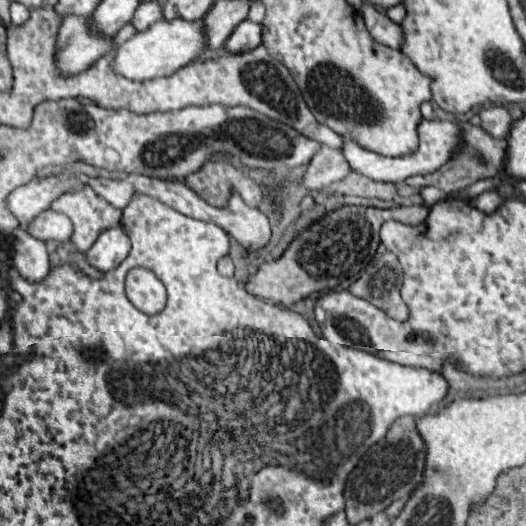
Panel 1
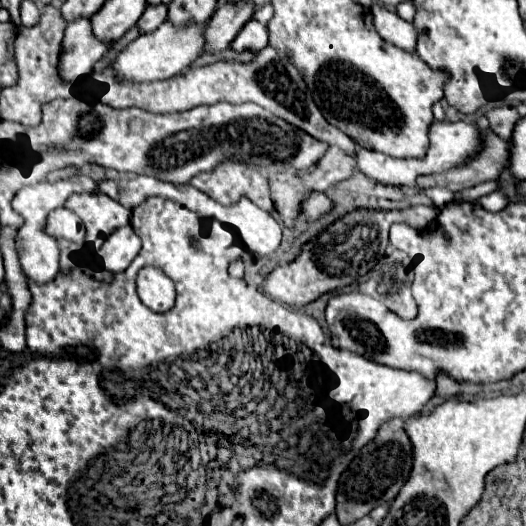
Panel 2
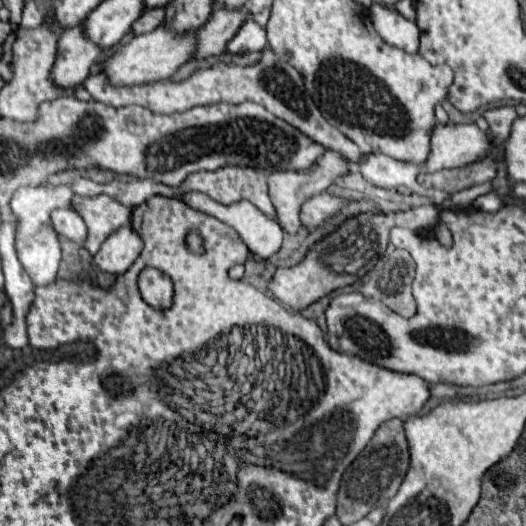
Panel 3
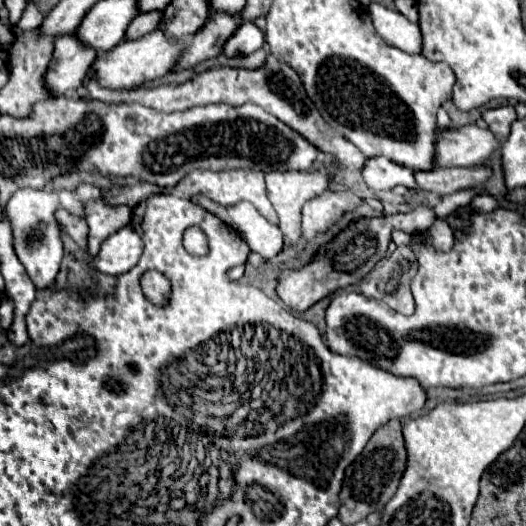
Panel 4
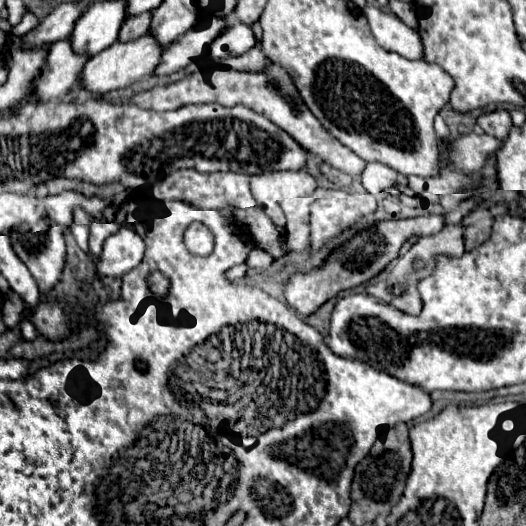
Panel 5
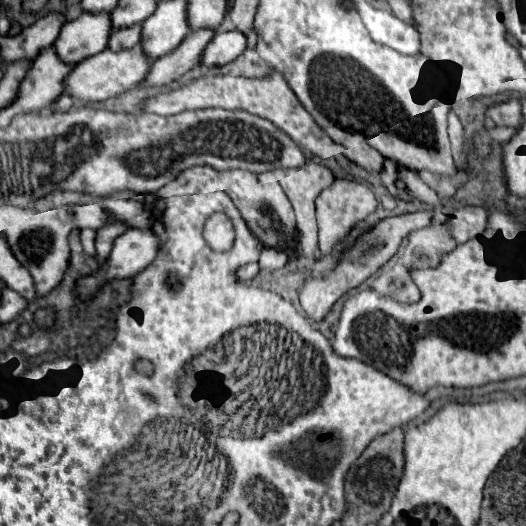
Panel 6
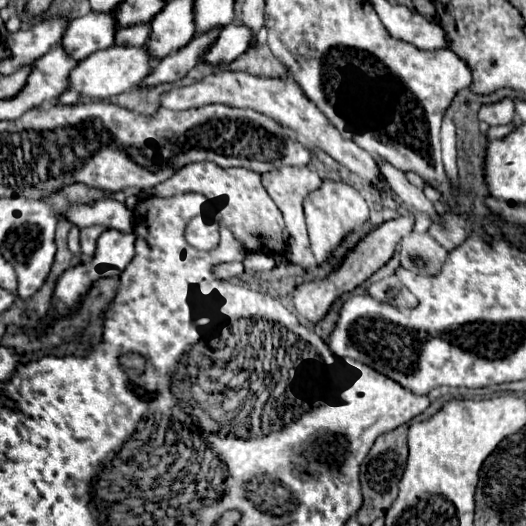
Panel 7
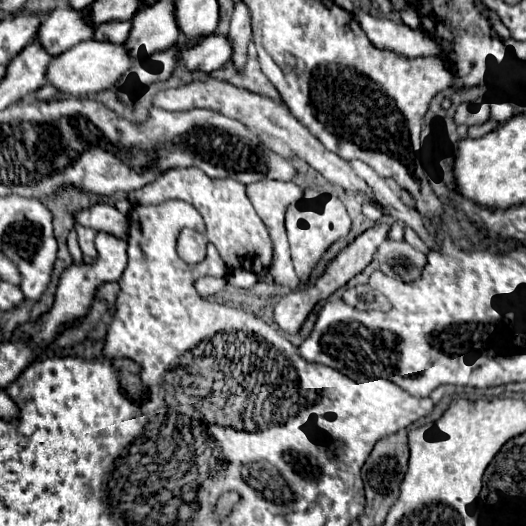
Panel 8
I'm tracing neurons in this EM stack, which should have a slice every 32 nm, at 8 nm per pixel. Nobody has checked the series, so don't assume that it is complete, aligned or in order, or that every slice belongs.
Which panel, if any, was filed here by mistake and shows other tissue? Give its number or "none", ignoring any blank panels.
none

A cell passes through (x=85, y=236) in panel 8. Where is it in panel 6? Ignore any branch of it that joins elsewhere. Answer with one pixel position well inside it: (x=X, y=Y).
(x=107, y=234)

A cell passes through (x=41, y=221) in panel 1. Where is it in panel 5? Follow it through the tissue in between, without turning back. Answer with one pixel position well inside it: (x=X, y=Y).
(x=80, y=232)

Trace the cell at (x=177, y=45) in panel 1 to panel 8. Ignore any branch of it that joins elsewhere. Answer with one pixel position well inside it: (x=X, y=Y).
(x=93, y=65)

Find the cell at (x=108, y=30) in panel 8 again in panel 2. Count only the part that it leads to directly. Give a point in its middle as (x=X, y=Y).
(x=156, y=15)

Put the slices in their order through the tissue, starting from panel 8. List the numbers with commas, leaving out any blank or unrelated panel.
8, 7, 6, 5, 4, 3, 2, 1

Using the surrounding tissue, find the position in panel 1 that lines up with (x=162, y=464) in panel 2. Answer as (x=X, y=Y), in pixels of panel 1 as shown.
(x=171, y=463)

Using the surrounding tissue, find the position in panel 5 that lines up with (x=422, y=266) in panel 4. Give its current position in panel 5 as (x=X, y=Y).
(x=434, y=269)

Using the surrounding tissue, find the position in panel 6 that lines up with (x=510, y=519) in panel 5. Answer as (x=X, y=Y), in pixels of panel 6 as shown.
(x=508, y=525)

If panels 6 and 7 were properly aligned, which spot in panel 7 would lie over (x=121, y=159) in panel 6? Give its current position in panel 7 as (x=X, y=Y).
(x=129, y=152)

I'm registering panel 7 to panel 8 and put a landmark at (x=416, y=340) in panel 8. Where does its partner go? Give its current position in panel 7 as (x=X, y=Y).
(x=439, y=336)

